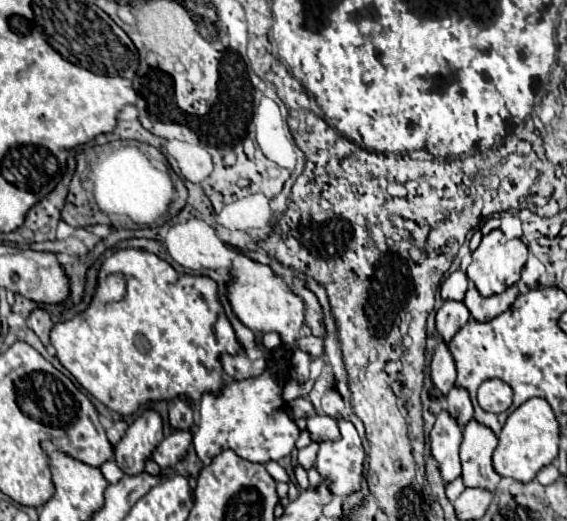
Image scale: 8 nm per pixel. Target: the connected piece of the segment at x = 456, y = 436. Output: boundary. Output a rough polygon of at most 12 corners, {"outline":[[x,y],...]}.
{"outline":[[440,412],[430,432],[444,482],[460,476],[462,426]]}

